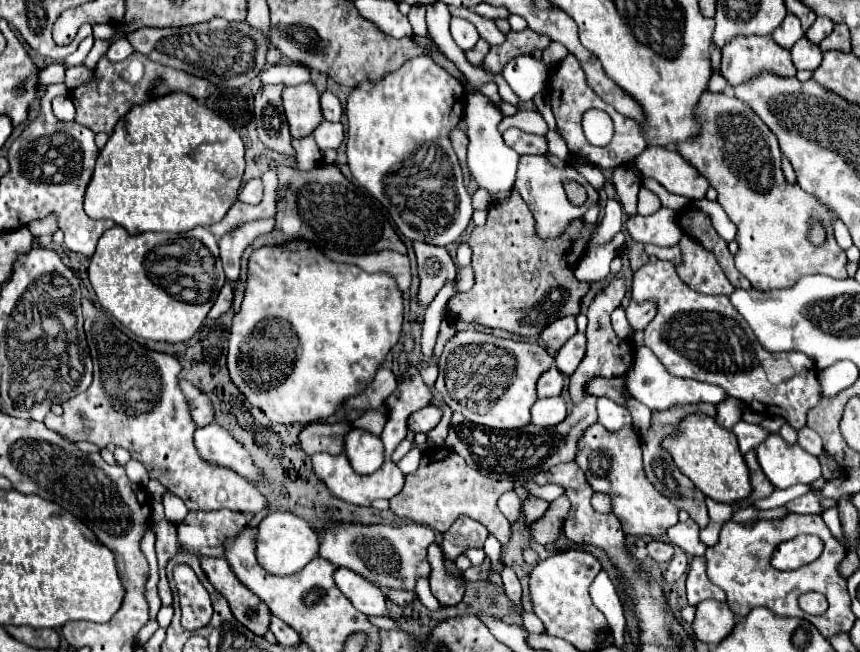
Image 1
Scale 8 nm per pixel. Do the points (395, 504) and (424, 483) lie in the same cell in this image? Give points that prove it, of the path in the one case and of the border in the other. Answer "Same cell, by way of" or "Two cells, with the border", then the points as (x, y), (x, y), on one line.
Same cell, by way of (413, 502)

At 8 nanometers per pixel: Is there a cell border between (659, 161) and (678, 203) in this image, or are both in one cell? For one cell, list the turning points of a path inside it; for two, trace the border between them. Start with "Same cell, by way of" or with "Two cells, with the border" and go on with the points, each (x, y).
Two cells, with the border (641, 178), (652, 178), (654, 181), (659, 182), (661, 186), (664, 186), (671, 194), (676, 194), (677, 196), (688, 198), (690, 201), (693, 202)

